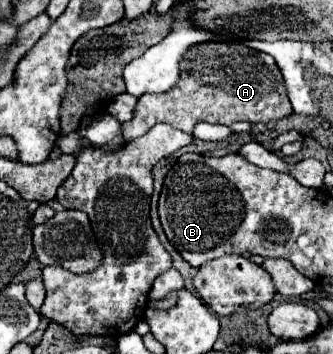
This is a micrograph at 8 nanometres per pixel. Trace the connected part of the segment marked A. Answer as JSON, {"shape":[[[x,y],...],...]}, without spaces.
{"shape":[[[204,43],[184,55],[182,77],[176,89],[138,99],[132,119],[122,123],[122,135],[126,141],[132,141],[148,133],[156,123],[168,123],[184,133],[194,133],[200,121],[222,125],[238,121],[270,123],[288,115],[292,115],[292,107],[284,93],[282,75],[270,55],[238,43]]]}

